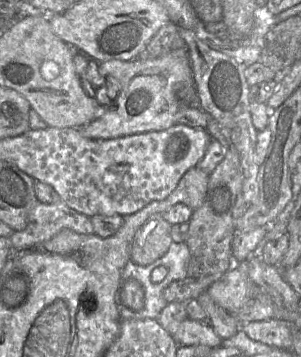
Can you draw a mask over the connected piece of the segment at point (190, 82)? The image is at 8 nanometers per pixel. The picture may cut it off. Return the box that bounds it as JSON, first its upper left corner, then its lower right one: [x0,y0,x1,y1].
[79,48,200,139]

